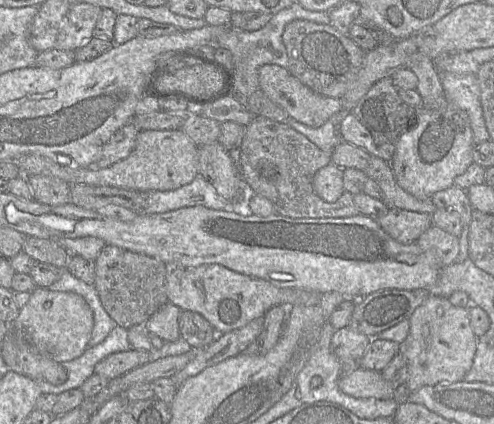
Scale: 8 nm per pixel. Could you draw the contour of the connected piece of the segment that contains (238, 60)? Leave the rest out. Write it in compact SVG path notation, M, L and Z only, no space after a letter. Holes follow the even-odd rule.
M294 2L289 7L274 14L263 28L256 31L243 31L230 26L217 26L224 27L224 30L219 30L219 37L217 37L215 44L207 45L214 45L216 49L225 48L229 50L233 55L233 68L230 68L233 81L233 71L238 71L244 77L248 87L258 89L260 88L258 72L261 66L276 64L287 69L288 56L282 41L282 34L285 26L293 20L309 20L319 24L330 24L329 12L307 10L299 3ZM266 44L270 45L266 47Z

